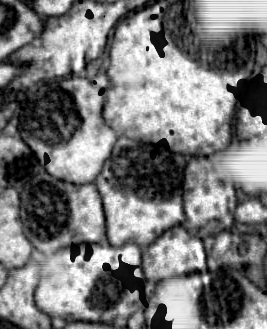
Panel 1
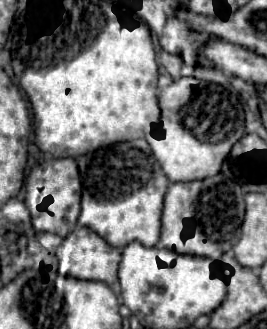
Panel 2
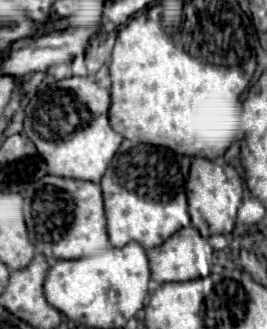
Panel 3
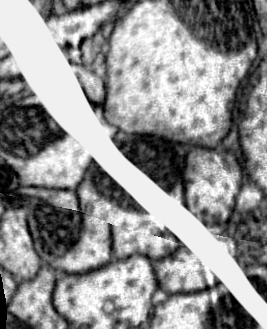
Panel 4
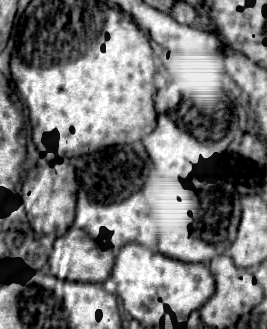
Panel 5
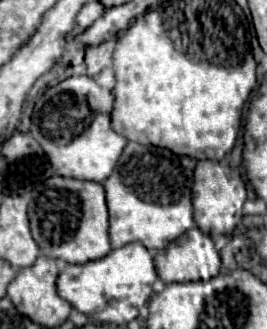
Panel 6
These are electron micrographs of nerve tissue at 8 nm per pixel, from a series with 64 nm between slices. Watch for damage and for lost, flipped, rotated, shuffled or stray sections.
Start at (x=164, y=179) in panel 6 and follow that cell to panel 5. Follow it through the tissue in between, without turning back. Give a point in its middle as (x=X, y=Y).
(x=118, y=193)

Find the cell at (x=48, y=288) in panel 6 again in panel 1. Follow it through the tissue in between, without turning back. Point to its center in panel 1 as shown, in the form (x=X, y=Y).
(x=15, y=302)

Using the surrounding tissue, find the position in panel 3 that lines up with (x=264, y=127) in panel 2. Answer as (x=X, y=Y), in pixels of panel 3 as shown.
(x=2, y=127)

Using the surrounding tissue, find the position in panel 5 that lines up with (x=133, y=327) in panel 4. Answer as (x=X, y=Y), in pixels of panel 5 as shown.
(x=136, y=314)

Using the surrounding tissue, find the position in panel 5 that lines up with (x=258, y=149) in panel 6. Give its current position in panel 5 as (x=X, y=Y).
(x=8, y=149)

